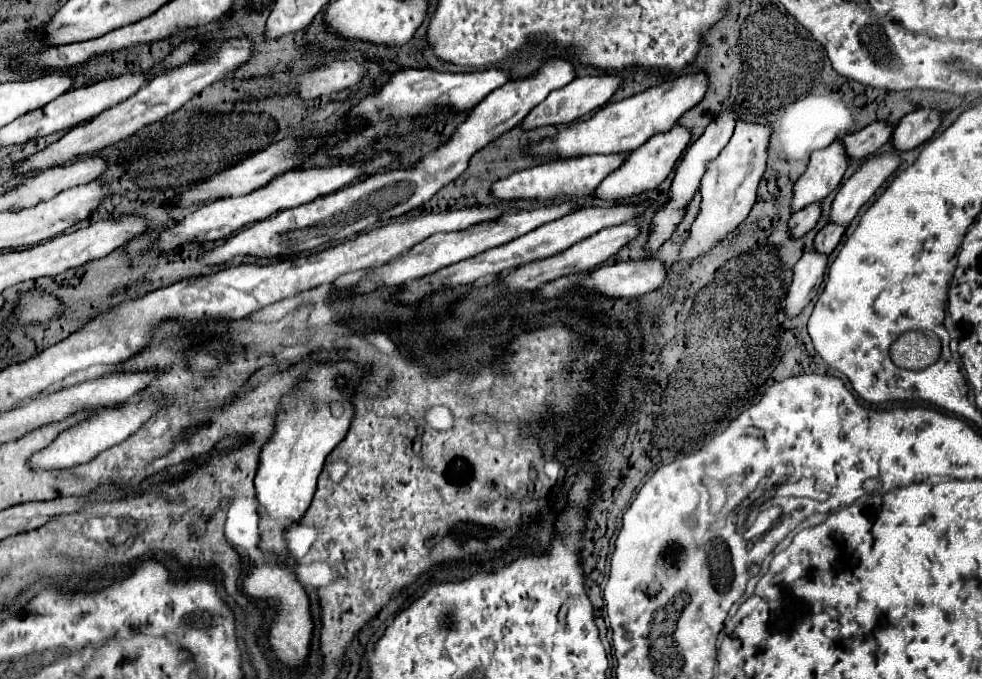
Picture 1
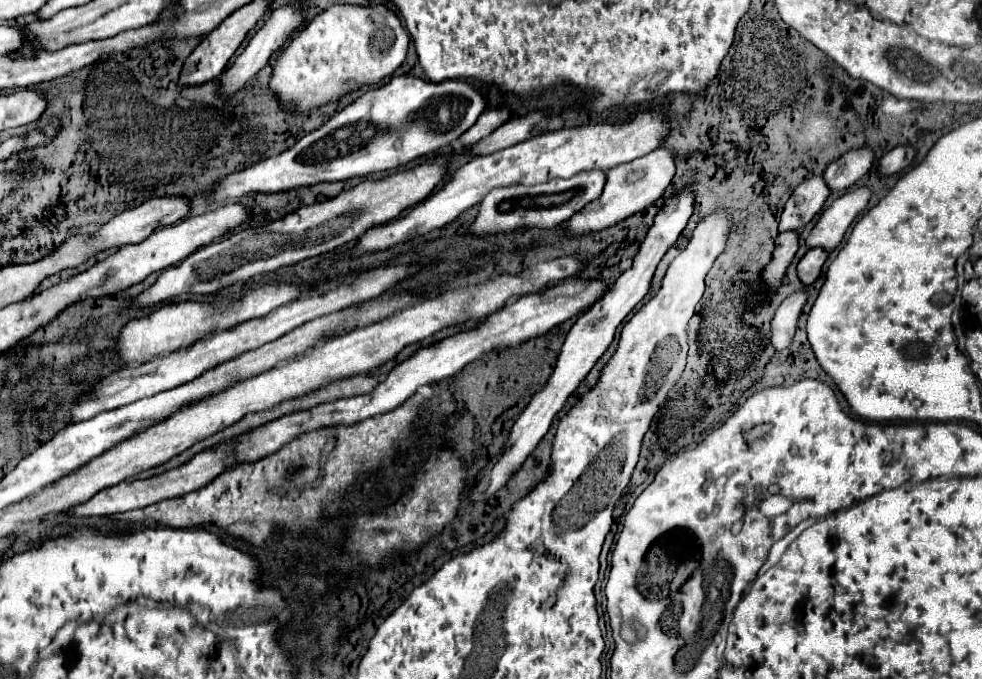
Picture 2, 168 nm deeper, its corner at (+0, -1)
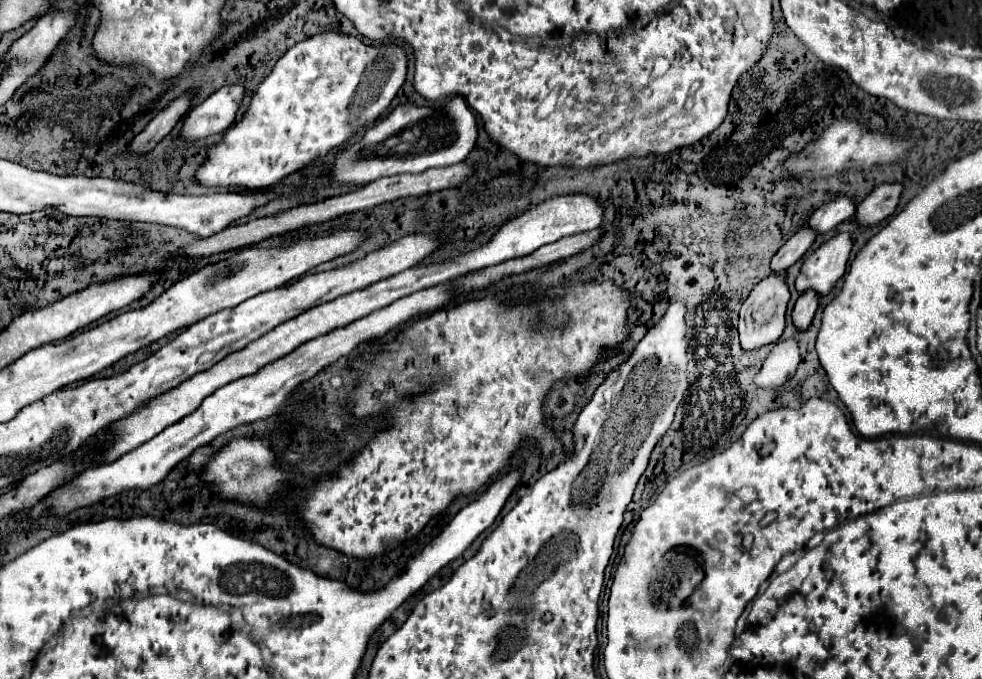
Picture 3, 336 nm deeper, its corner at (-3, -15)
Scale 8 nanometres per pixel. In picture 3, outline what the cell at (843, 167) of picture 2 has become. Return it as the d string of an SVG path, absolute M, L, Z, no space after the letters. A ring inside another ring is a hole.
M838 195L834 197L832 201L820 205L812 217L808 219L808 223L812 223L812 227L818 231L818 233L828 233L832 231L838 223L842 223L844 219L852 217L856 211L856 205L852 201L852 197L848 195Z

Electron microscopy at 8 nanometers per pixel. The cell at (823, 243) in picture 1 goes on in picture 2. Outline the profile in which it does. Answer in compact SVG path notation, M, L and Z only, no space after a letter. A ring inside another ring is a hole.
M811 249L803 255L803 259L797 265L797 275L803 285L813 285L815 279L821 273L821 267L827 259L827 253L823 249Z

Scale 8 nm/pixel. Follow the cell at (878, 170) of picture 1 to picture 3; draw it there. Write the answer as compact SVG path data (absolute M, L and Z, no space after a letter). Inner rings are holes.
M846 231L824 241L810 257L804 259L804 265L796 279L798 293L806 289L814 289L820 297L830 293L834 283L846 271L850 251L852 251L852 235Z

